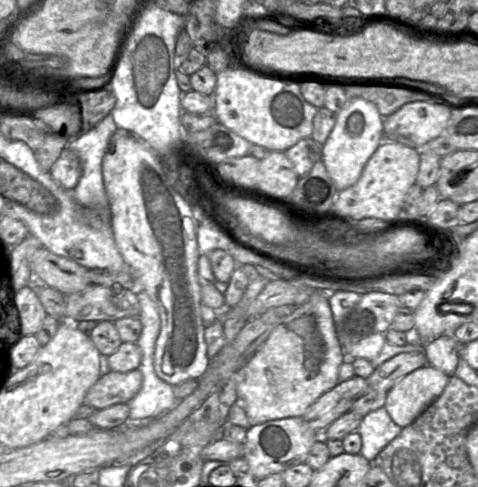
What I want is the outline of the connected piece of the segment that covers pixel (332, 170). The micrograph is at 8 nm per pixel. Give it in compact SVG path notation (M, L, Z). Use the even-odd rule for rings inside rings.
M351 98L336 115L335 125L322 144L322 161L337 192L354 185L363 168L379 145L384 141L383 117L376 105L363 98Z

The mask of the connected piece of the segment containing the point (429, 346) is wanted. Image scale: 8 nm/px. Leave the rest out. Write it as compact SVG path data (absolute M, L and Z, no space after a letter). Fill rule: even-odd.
M451 333L443 334L424 345L427 363L447 375L453 375L459 360L459 343Z

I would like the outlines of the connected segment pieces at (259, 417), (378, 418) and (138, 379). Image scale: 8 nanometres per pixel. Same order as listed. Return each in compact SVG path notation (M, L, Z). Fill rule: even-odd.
M315 291L308 301L296 307L275 327L267 340L241 368L241 380L237 384L237 400L242 402L251 426L269 420L302 417L320 396L339 383L339 367L344 361L345 353L337 337L329 306L329 293Z
M384 407L363 417L357 432L362 439L360 455L374 462L378 454L402 431Z
M139 369L129 372L108 371L88 390L84 403L104 409L118 403L129 403L140 391L143 376Z

